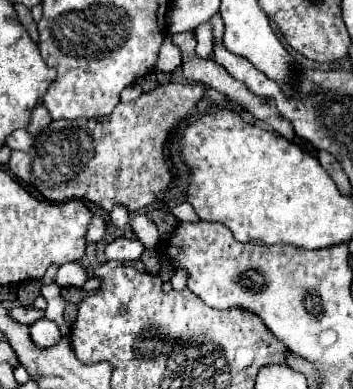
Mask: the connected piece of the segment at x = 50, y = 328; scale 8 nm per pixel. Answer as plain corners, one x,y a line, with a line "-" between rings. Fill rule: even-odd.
39,319
35,321
31,327
31,339
39,345
39,347
53,347
55,343
59,343
61,339
61,331
59,325
49,321
49,319

